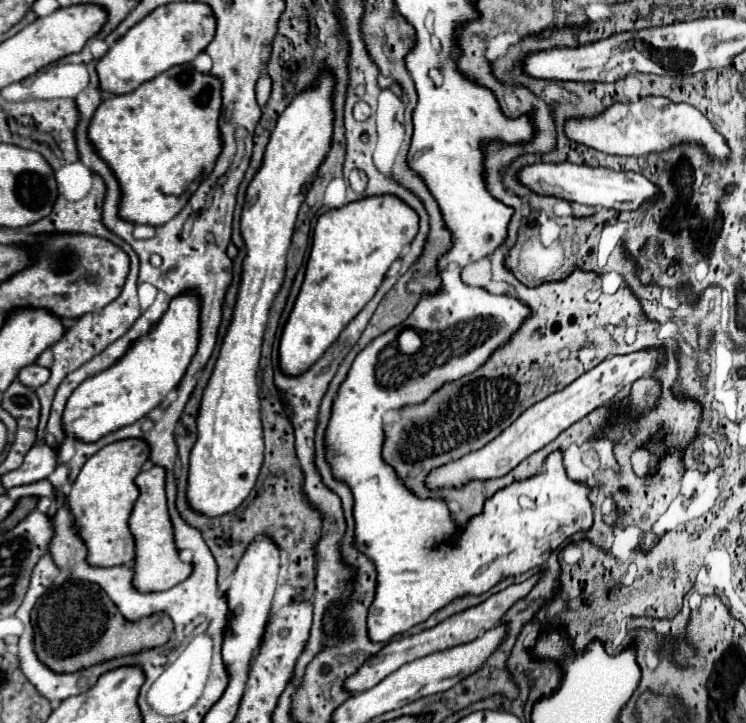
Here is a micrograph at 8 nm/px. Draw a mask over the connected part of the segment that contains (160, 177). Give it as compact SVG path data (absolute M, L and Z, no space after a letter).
M176 65L156 79L142 83L132 93L112 95L100 103L90 123L88 137L120 181L120 215L126 221L160 227L184 209L188 197L200 187L200 179L212 171L220 155L220 97L222 81L218 77L200 73L192 65Z

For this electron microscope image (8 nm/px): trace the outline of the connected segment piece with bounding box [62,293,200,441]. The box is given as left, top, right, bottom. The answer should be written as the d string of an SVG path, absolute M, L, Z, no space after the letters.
M180 293L180 297L170 301L168 311L152 327L152 333L146 333L140 341L132 341L128 353L124 353L114 365L74 389L64 409L62 427L72 431L76 439L98 441L100 437L142 419L182 381L196 353L198 341L200 297L196 297L196 293Z

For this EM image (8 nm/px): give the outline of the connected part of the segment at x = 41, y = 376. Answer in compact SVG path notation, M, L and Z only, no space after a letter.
M36 363L20 369L20 373L18 373L18 381L32 387L32 389L38 389L40 385L44 385L48 381L48 377L50 377L50 369L40 367Z

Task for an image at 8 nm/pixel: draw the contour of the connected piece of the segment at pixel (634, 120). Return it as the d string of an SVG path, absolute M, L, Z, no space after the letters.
M642 97L632 103L614 103L602 115L592 119L570 119L566 121L566 135L586 147L598 149L610 155L648 155L662 153L682 143L694 143L714 161L726 161L730 157L728 143L712 127L712 123L692 105L672 103L666 97Z

